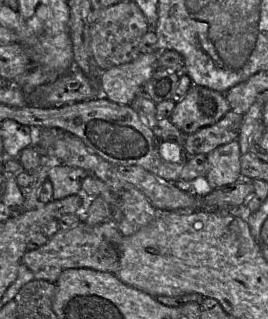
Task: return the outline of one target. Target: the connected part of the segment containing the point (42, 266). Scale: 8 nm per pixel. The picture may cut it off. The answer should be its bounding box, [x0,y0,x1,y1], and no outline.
[21,220,122,283]

